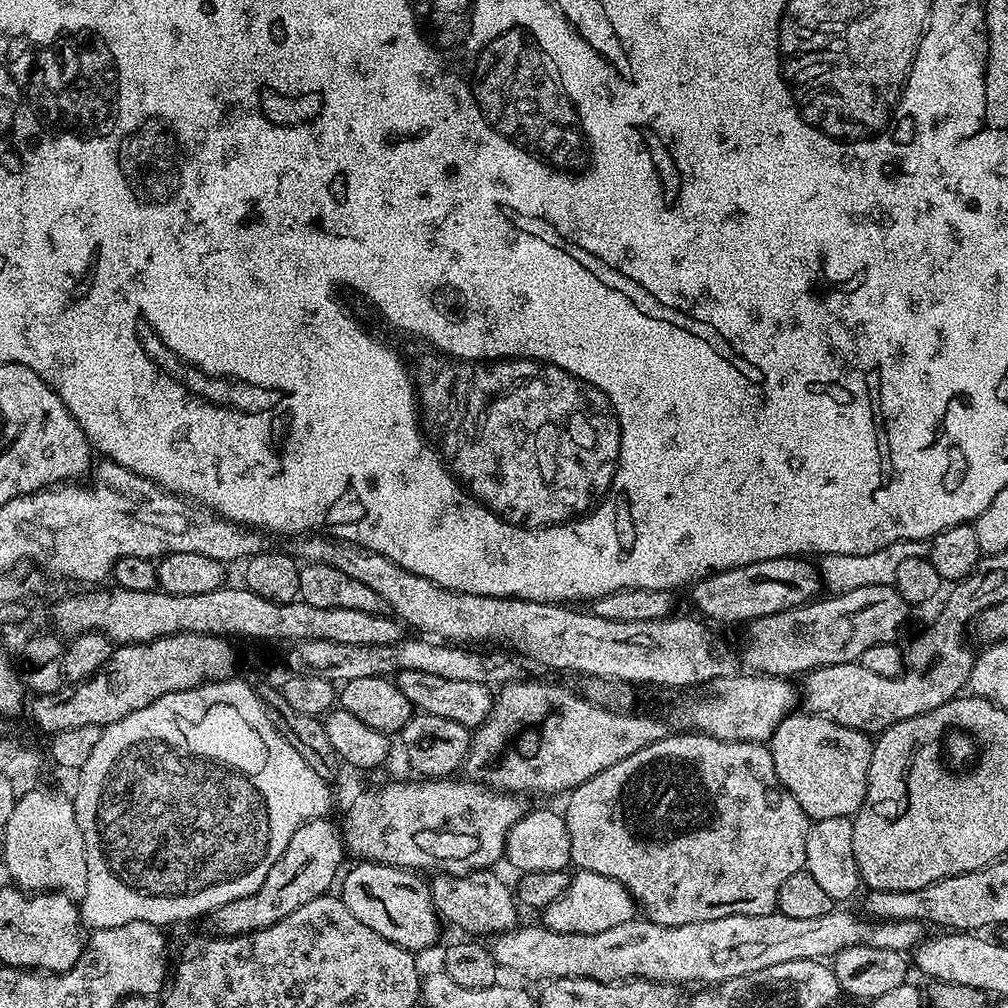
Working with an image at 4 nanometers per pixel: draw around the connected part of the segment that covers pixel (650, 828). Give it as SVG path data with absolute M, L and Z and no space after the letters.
M695 730L687 731L681 736L665 734L658 742L630 754L630 758L622 758L622 762L614 762L614 766L606 766L602 774L594 774L594 778L582 782L567 793L568 805L562 808L562 815L570 834L572 864L585 872L606 874L606 878L622 882L622 886L626 886L626 890L630 890L630 894L636 899L639 911L647 919L662 926L686 926L690 922L710 922L714 918L726 918L734 914L765 916L775 912L778 890L782 890L786 878L790 878L790 874L805 871L806 838L810 827L808 815L802 810L802 806L798 806L794 794L780 785L780 779L774 770L772 749L767 743L719 740Z

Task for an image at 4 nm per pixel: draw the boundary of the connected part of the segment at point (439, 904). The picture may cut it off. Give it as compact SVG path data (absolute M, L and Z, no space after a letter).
M485 870L471 872L465 876L436 874L436 877L431 877L432 901L437 913L447 923L449 920L450 923L457 924L464 934L476 934L472 932L499 934L513 931L518 924L516 921L518 901L510 884L507 884L502 877L495 876L494 873L495 871Z

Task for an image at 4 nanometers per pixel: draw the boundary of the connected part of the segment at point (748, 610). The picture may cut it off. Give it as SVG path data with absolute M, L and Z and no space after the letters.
M783 556L716 572L705 580L697 580L691 585L691 592L692 604L701 617L720 624L736 624L739 620L751 622L799 604L810 604L821 595L822 585L819 567L811 559Z

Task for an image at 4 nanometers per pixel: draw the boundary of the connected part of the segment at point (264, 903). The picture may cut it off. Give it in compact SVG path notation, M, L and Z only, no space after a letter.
M321 818L300 824L290 838L286 850L282 850L282 858L270 866L270 874L266 874L266 882L254 890L246 898L238 898L234 902L226 902L218 910L220 916L219 935L242 936L245 932L257 932L266 926L274 926L282 918L286 918L298 906L310 902L316 896L325 895L332 884L332 879L342 872L340 862L346 857L344 837L341 829L331 824L331 819Z

